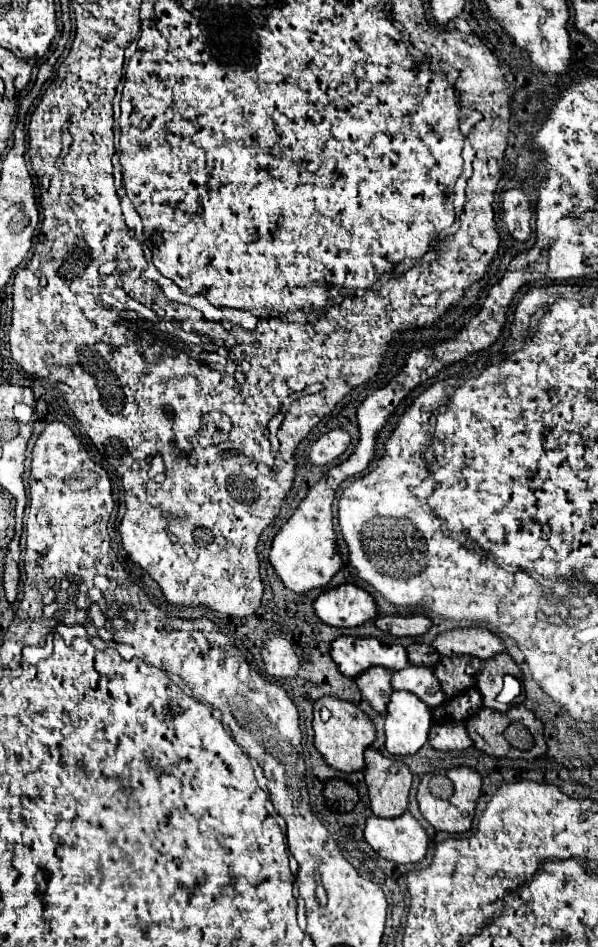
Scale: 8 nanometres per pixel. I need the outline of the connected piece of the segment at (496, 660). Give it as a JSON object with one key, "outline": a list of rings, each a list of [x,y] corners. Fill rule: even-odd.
{"outline":[[[503,651],[503,653],[497,653],[495,657],[491,657],[483,663],[483,673],[479,673],[479,681],[477,681],[483,705],[489,709],[495,709],[495,711],[503,711],[503,713],[509,709],[509,705],[497,703],[495,695],[501,691],[501,683],[503,683],[505,673],[521,677],[517,663],[511,659],[509,653]]]}

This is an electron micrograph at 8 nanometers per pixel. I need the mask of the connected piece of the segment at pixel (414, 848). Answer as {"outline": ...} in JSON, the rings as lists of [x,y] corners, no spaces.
{"outline":[[[409,811],[395,819],[371,815],[363,829],[365,841],[383,857],[395,863],[419,863],[427,853],[427,833]]]}

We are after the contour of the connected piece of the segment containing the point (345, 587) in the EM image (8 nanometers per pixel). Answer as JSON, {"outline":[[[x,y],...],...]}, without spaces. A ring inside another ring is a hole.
{"outline":[[[343,583],[323,591],[315,601],[315,615],[335,627],[355,627],[377,617],[373,597],[357,585]]]}

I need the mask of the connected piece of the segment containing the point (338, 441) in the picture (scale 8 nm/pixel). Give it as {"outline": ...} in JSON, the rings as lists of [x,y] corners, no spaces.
{"outline":[[[333,429],[325,435],[321,435],[309,451],[309,459],[313,465],[327,465],[335,461],[349,445],[349,433],[341,429]]]}

